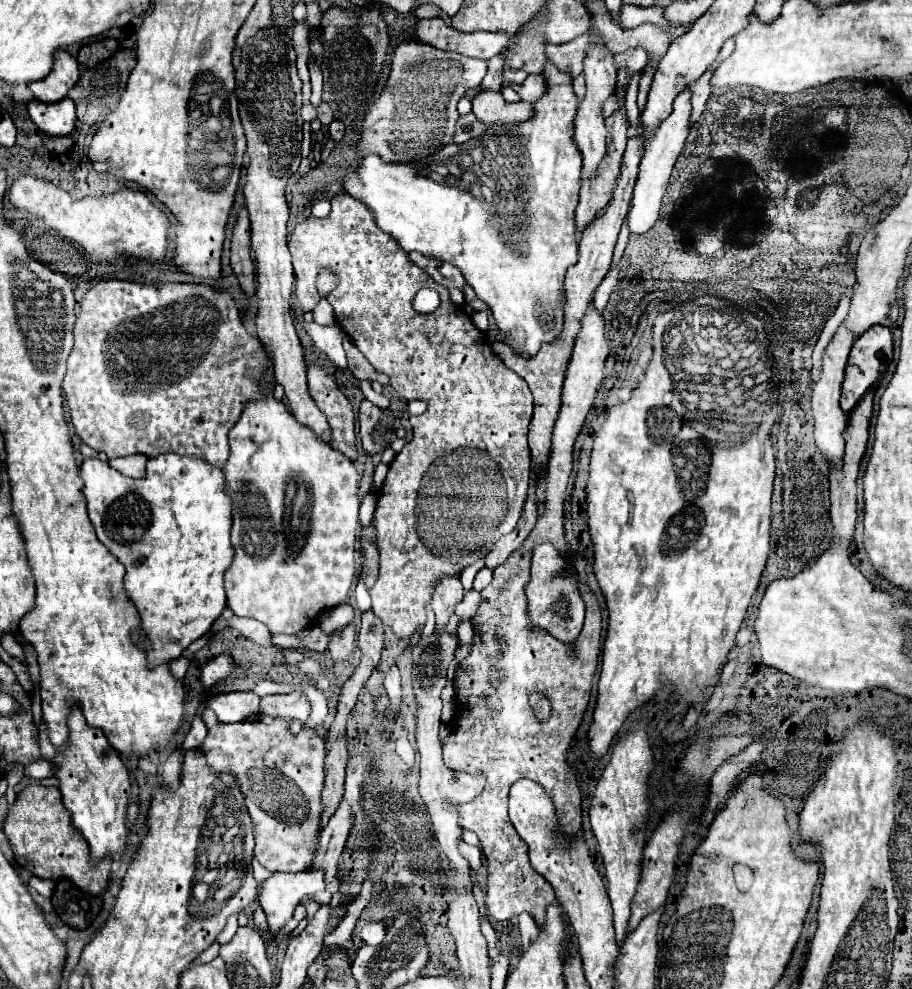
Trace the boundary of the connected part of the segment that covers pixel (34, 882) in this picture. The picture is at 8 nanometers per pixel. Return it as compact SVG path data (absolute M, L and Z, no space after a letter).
M32 875L32 877L28 879L28 885L30 885L34 891L38 891L42 897L50 899L50 897L52 897L52 893L54 893L56 881L52 881L52 879L42 879L42 877Z

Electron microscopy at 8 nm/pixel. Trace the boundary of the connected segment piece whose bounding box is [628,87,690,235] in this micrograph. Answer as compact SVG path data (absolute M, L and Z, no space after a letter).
M686 87L676 99L674 99L674 111L672 115L662 121L660 129L652 135L652 139L646 143L646 153L640 163L640 173L638 173L638 183L634 187L634 199L632 199L632 209L628 213L628 229L632 235L642 235L654 227L658 221L658 213L662 207L664 193L668 189L668 179L672 173L672 167L676 163L676 157L680 155L684 141L688 137L688 117L690 117L690 87Z

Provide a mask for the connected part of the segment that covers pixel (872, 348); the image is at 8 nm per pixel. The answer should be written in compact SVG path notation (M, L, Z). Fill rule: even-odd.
M874 325L864 335L860 335L856 339L856 343L852 345L850 357L848 357L846 377L844 377L844 383L842 383L840 405L842 405L844 411L850 413L860 403L860 399L866 395L866 391L870 391L874 387L874 383L882 377L882 373L886 371L890 361L892 361L892 333L890 333L888 327Z

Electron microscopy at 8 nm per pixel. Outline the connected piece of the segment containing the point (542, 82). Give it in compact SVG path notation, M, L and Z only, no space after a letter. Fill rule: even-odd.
M542 73L528 75L528 79L522 85L512 85L512 89L528 103L536 103L546 93L546 79Z

